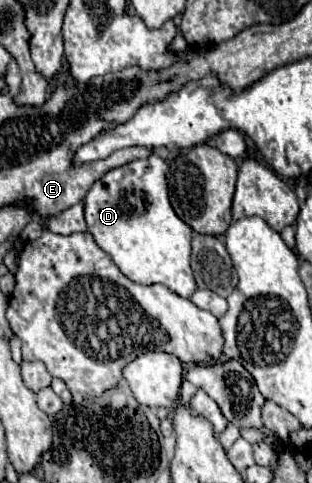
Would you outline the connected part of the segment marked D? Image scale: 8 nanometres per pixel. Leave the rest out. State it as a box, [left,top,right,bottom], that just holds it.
[84,153,196,297]

